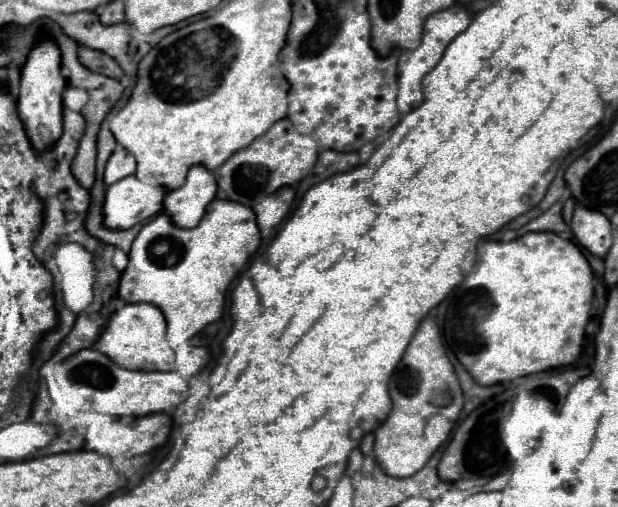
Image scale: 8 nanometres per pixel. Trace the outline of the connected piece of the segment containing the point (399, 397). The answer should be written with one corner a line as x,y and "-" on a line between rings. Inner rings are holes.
425,317
421,321
409,347
405,349
405,355
389,381
389,395
393,409
385,423
375,429
373,459
391,477
411,477
429,461
436,452
433,449
439,449
447,441
463,409
461,387
433,317

